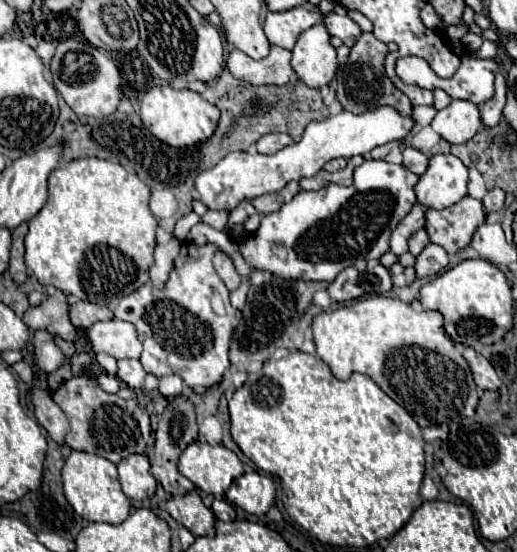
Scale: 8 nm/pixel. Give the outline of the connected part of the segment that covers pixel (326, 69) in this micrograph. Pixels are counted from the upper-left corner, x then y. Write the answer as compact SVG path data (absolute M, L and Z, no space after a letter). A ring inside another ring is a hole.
M323 25L307 29L295 43L291 57L291 67L297 77L313 87L321 89L337 73L337 55L335 47L329 43L329 33Z

